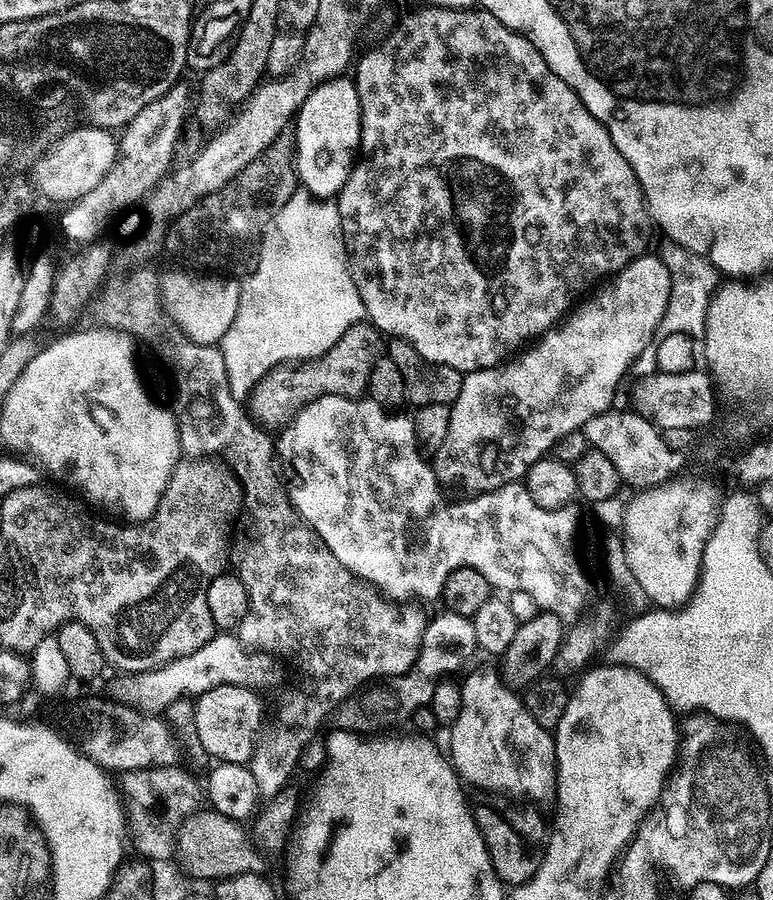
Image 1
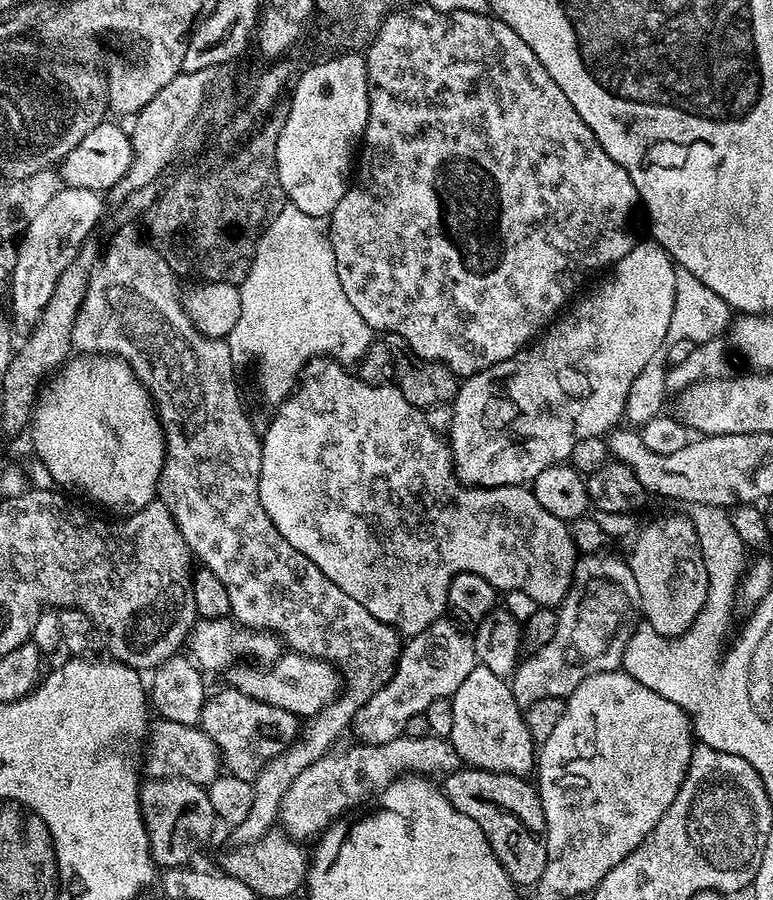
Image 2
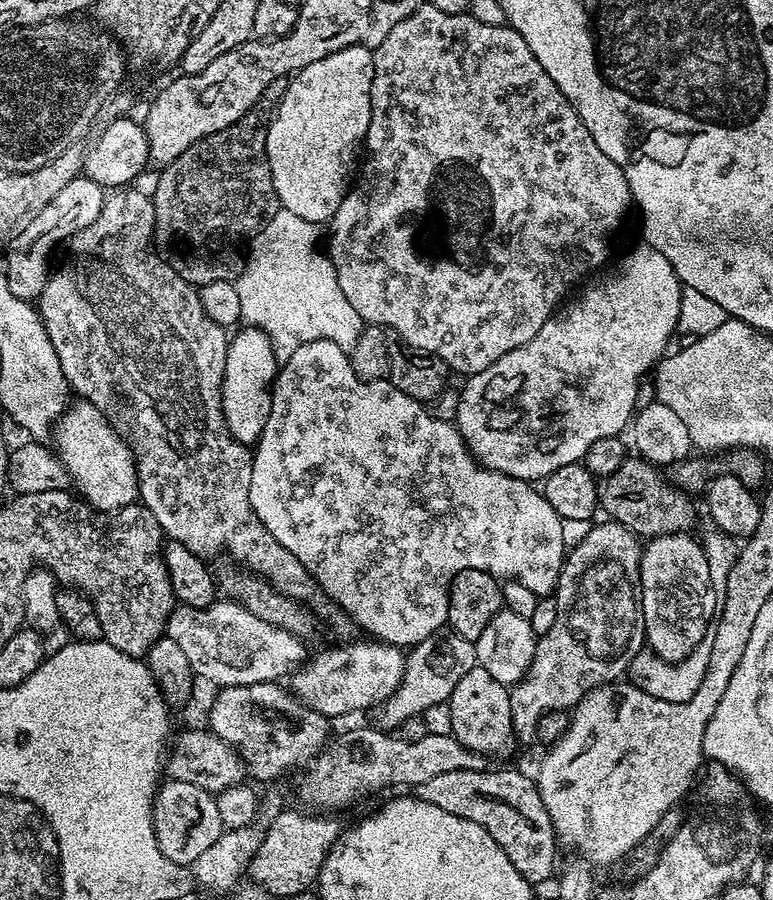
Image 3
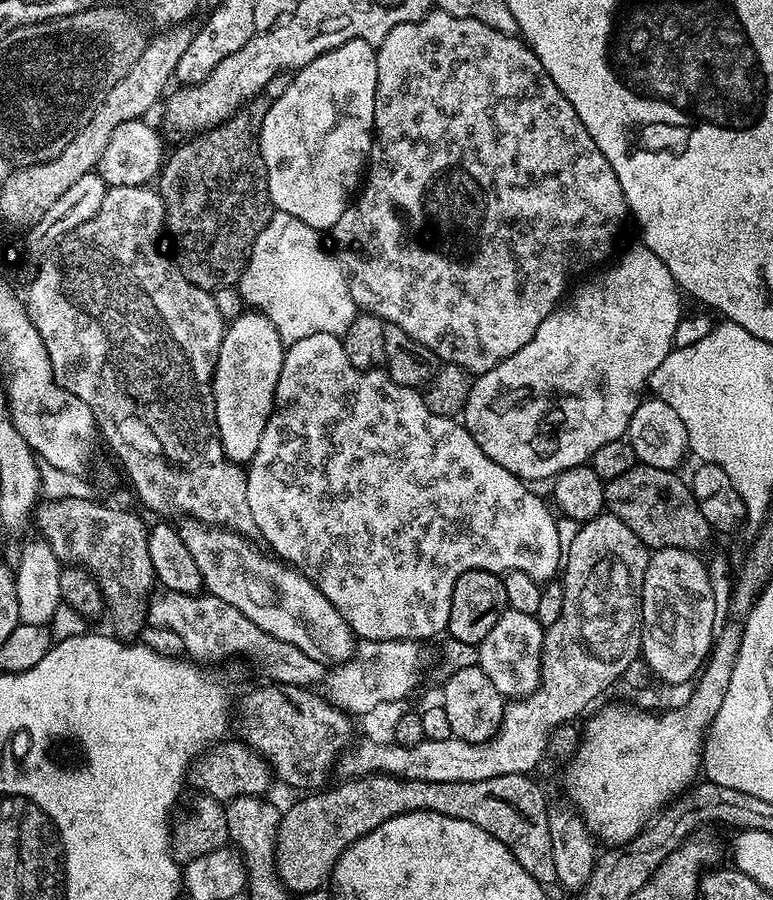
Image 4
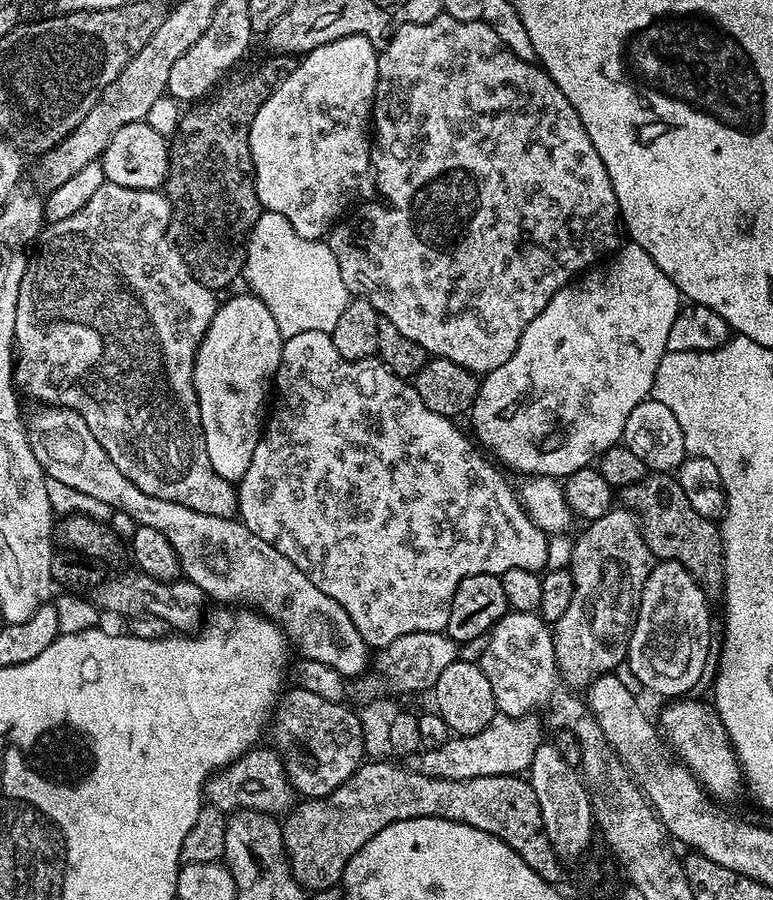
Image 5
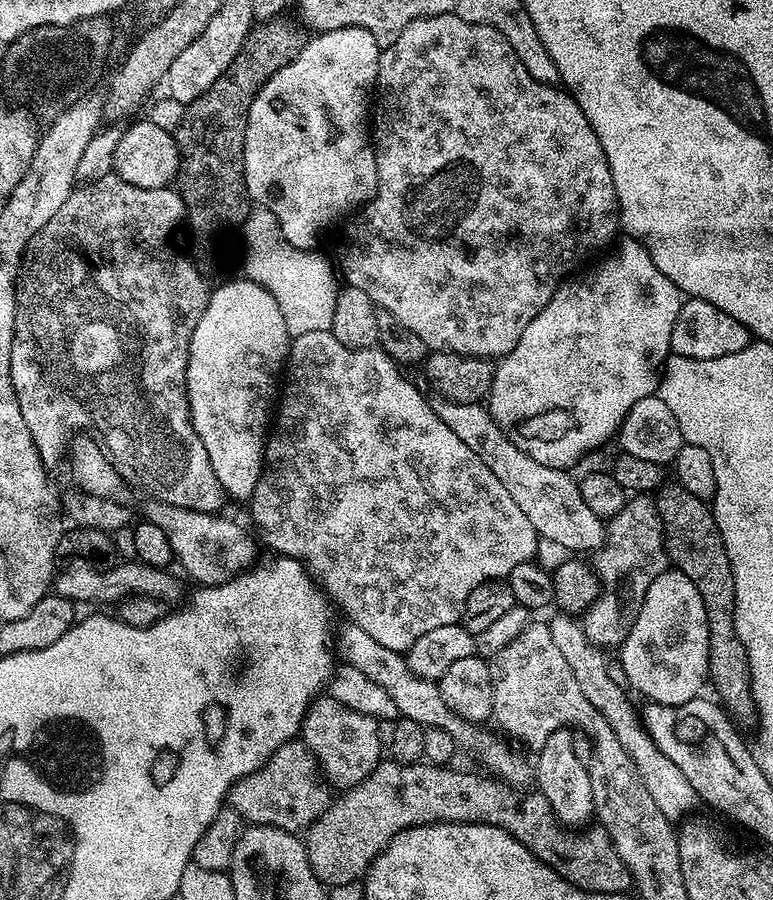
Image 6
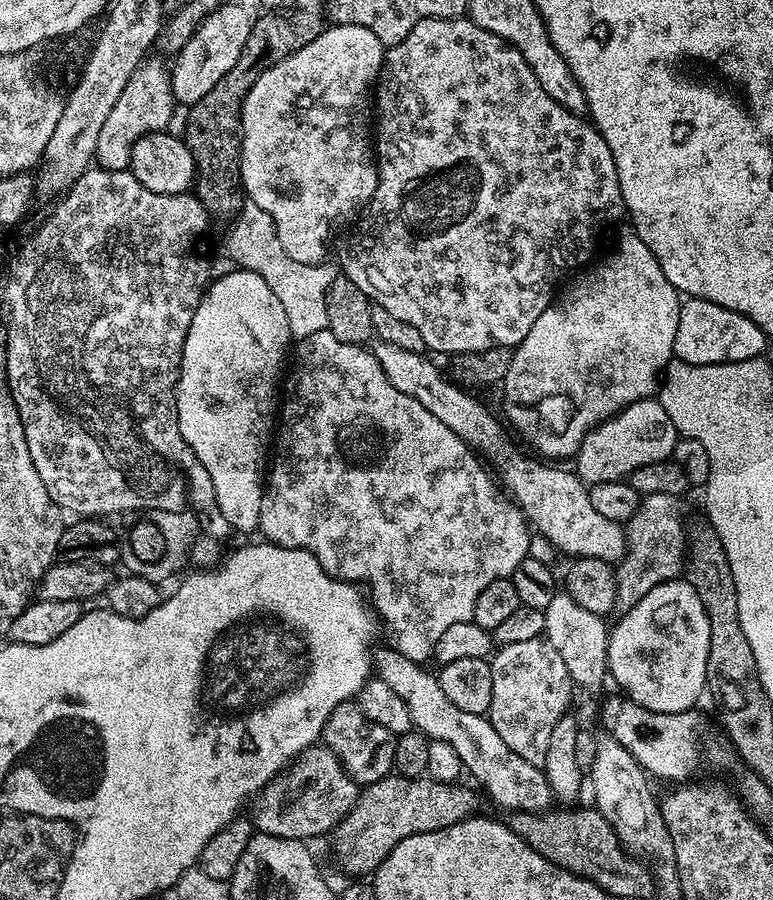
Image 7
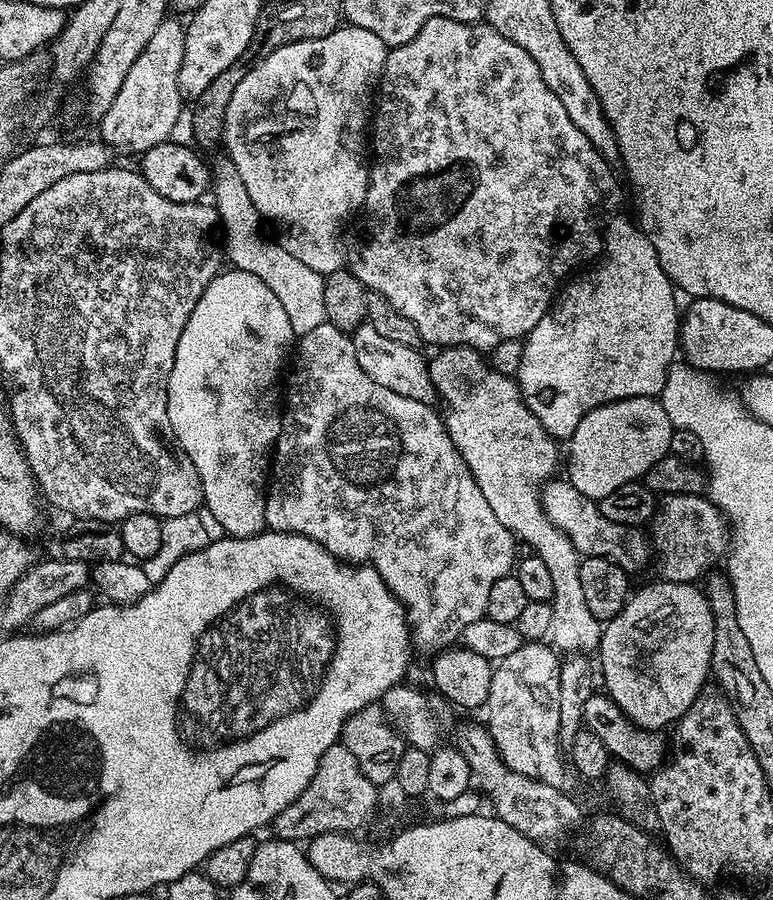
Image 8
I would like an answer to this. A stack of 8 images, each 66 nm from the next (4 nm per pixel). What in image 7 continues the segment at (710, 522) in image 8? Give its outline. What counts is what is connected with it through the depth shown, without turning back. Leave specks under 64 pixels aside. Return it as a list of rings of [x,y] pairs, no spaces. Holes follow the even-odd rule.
[[[650,494],[641,499],[635,514],[626,521],[626,564],[632,568],[626,569],[624,576],[622,572],[619,577],[618,584],[623,591],[625,588],[628,592],[639,593],[645,586],[681,575],[686,564],[686,528],[684,532],[684,512],[680,503],[670,494]]]

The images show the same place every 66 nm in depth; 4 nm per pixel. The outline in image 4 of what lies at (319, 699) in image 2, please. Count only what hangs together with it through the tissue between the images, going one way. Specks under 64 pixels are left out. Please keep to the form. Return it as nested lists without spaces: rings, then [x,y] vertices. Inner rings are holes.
[[[360,640],[352,659],[335,665],[322,681],[322,695],[349,717],[364,716],[383,704],[404,700],[420,684],[424,652],[415,640]]]

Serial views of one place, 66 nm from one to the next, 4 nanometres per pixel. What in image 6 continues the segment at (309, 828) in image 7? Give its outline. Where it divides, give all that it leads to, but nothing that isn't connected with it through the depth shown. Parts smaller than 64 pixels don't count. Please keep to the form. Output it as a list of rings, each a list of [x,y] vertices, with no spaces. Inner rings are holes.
[[[289,742],[283,744],[261,768],[234,782],[228,790],[226,804],[248,824],[269,824],[300,834],[328,809],[333,799],[329,785],[318,771],[315,756],[302,742]]]

